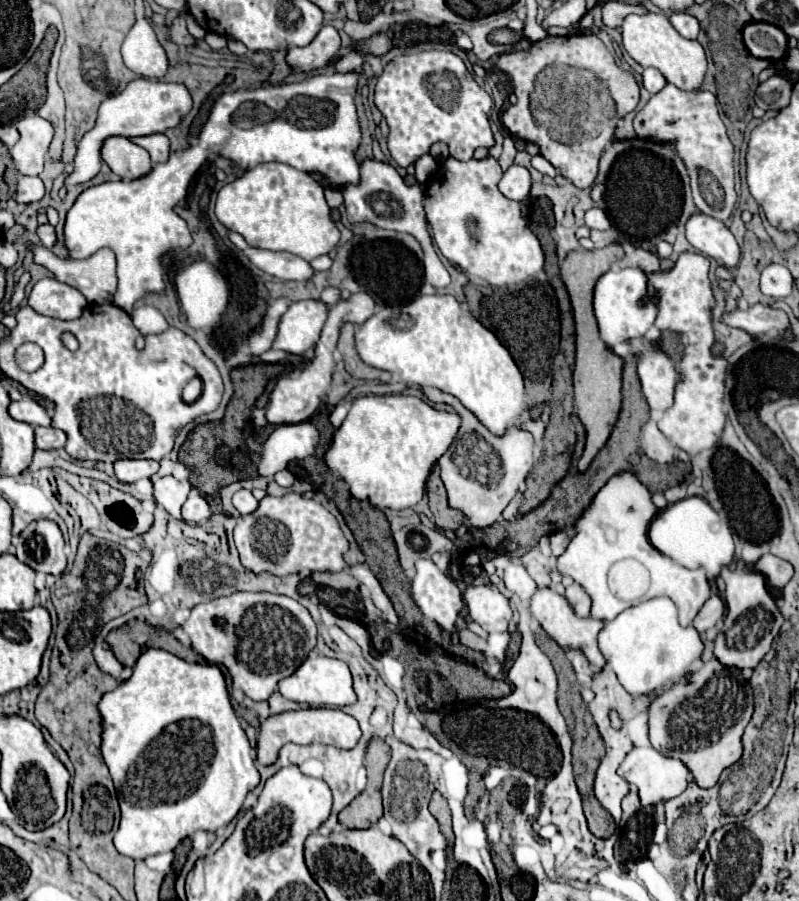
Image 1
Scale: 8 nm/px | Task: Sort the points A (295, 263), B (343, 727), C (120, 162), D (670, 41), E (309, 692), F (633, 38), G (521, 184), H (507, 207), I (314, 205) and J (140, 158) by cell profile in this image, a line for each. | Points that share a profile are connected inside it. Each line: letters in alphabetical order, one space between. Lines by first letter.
A
B
C J
D F
E
G
H
I

